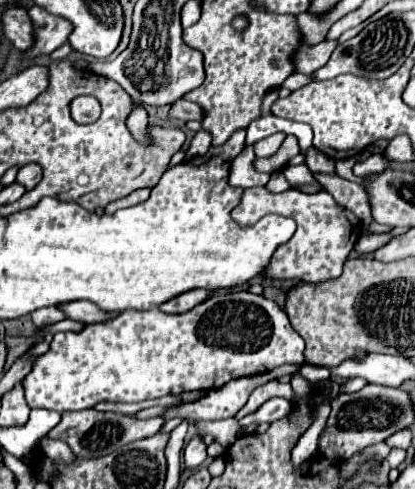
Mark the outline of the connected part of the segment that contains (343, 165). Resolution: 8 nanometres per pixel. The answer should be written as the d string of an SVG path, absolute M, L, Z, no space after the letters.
M355 156L336 161L336 173L344 179L363 184L365 182L365 178L355 176L351 170L356 162L357 158Z

